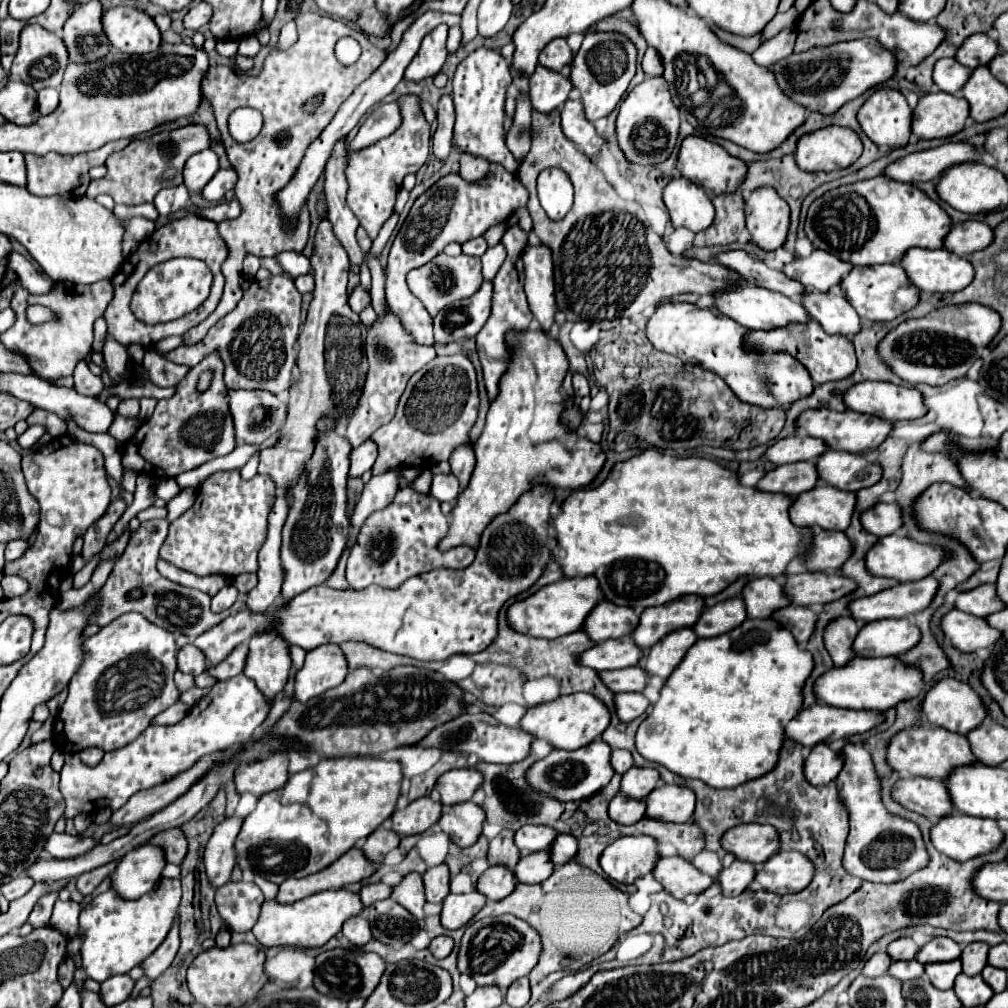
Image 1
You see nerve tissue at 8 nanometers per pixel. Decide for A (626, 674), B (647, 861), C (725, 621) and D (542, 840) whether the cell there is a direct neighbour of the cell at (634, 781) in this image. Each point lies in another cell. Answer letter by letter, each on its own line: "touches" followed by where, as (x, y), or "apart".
A: apart
B: apart
C: apart
D: apart

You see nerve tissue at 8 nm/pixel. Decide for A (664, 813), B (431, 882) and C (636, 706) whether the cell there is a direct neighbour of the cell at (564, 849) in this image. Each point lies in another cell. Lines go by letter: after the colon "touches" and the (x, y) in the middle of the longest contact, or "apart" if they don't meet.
A: apart
B: apart
C: apart

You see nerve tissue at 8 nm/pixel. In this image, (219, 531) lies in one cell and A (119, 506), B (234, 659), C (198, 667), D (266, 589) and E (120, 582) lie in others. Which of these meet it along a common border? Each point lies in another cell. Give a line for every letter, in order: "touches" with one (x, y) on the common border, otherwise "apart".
A: apart
B: apart
C: apart
D: touches (265, 532)
E: touches (164, 540)

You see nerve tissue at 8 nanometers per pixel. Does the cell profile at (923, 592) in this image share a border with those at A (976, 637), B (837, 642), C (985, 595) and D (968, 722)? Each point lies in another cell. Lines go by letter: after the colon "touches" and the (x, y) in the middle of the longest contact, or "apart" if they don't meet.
A: apart
B: touches (856, 620)
C: apart
D: apart

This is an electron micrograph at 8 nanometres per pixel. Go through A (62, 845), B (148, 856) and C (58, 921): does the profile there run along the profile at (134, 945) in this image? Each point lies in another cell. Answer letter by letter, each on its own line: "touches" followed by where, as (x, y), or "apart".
A: apart
B: touches (137, 898)
C: touches (77, 918)

